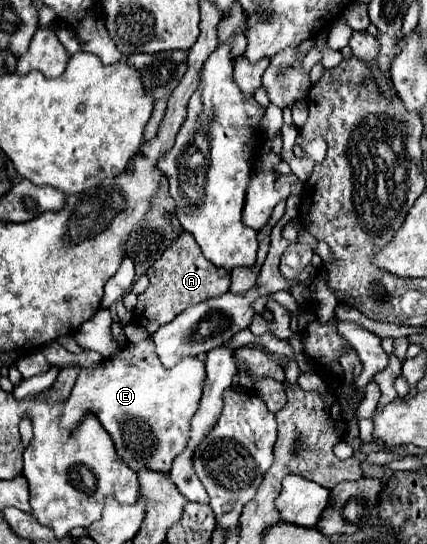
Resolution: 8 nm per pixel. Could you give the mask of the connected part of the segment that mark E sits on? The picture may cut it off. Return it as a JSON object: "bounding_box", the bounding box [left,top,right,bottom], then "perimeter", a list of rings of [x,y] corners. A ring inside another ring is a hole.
{"bounding_box":[60,337,206,475],"perimeter":[[[146,337],[140,343],[130,343],[130,345],[122,347],[114,357],[104,359],[98,367],[92,367],[92,369],[82,367],[78,373],[78,379],[74,383],[74,389],[72,389],[70,397],[66,399],[60,423],[64,423],[64,427],[70,427],[66,423],[78,423],[82,419],[82,415],[92,411],[98,417],[98,421],[102,423],[102,427],[106,429],[106,433],[112,437],[118,457],[132,471],[138,473],[142,469],[148,469],[148,471],[158,471],[158,473],[168,475],[172,469],[174,457],[182,451],[182,447],[186,447],[186,439],[188,439],[188,431],[190,431],[188,421],[198,411],[204,379],[206,379],[204,361],[200,361],[194,355],[186,355],[174,367],[166,369],[154,351],[154,341],[150,337]]]}

